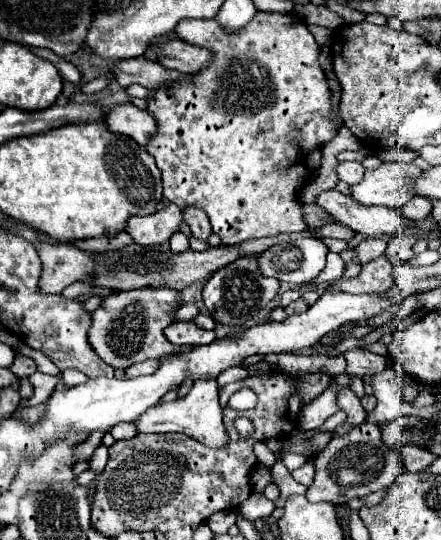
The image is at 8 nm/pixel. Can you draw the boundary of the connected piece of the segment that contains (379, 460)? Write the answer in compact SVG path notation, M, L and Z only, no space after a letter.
M372 423L354 427L344 437L334 437L314 459L318 469L314 483L308 487L306 497L310 501L328 501L334 505L346 503L352 497L364 497L368 493L388 489L396 475L404 471L396 447L388 447L382 441L382 429Z

